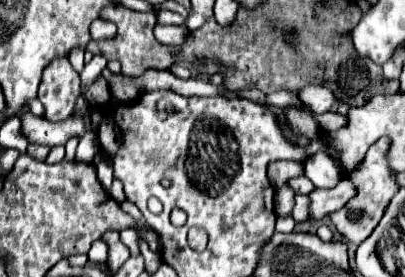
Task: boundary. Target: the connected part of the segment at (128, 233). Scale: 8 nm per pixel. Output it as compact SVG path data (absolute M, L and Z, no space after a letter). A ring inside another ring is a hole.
M124 229L120 233L120 241L130 249L130 255L140 255L140 249L138 249L138 233L134 229Z

